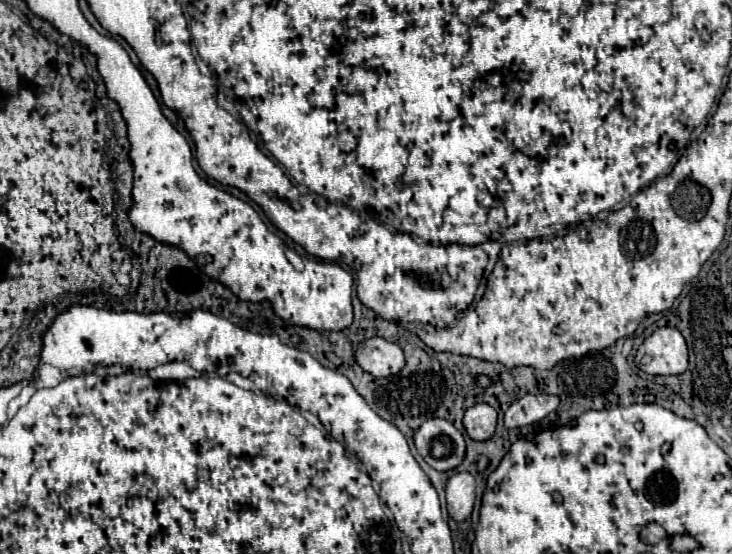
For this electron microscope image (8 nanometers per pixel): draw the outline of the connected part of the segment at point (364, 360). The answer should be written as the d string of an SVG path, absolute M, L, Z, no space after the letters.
M380 336L360 342L354 350L354 358L364 372L368 372L376 378L392 376L392 374L400 372L400 368L404 366L402 348Z

